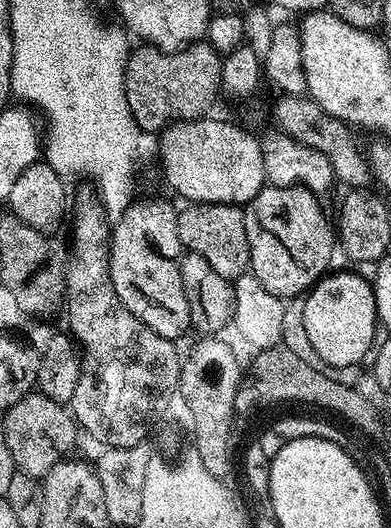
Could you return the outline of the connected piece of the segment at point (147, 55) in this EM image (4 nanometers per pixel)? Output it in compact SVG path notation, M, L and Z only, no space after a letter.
M206 41L168 53L152 45L142 45L130 53L125 67L124 93L132 117L144 133L158 133L179 120L202 119L220 97L222 57Z

